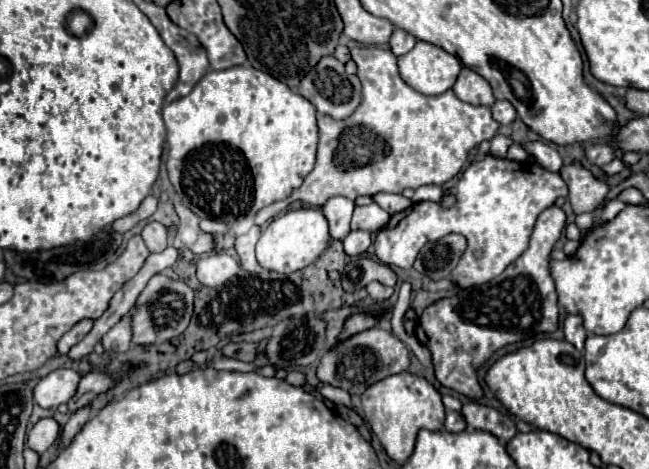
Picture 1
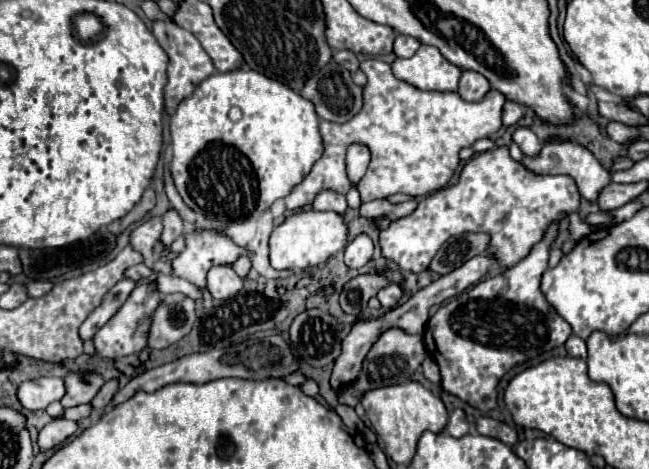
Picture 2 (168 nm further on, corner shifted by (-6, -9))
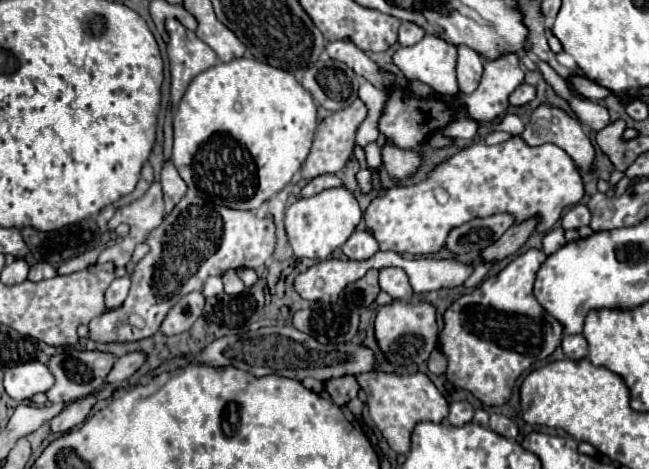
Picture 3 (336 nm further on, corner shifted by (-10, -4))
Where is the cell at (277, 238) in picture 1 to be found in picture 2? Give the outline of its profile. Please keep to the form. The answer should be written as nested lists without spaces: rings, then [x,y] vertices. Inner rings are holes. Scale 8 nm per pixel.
[[[314,210],[296,212],[274,228],[270,236],[270,264],[276,270],[292,270],[292,268],[306,270],[318,266],[344,248],[346,232],[348,228],[336,212],[314,212]]]

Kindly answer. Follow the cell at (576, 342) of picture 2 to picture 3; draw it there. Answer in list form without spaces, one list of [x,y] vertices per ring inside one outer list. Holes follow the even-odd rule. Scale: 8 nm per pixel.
[[[566,335],[562,339],[562,351],[568,359],[576,361],[576,359],[584,359],[588,357],[588,345],[586,345],[586,339],[582,335]]]

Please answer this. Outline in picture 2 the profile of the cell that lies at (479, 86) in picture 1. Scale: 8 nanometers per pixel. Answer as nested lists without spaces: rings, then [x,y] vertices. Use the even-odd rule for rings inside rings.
[[[464,70],[462,72],[458,94],[466,102],[480,102],[488,92],[490,92],[490,84],[488,84],[488,80],[482,74],[472,72],[472,70]]]

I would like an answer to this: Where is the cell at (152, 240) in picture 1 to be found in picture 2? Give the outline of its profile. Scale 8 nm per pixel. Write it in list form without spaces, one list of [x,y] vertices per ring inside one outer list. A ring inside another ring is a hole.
[[[150,218],[132,230],[130,244],[134,250],[142,252],[146,266],[152,266],[156,260],[152,248],[160,240],[160,236],[162,236],[162,220],[160,218]]]

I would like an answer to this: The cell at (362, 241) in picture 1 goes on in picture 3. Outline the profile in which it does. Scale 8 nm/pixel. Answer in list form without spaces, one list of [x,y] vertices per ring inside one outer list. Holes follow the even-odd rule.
[[[354,231],[350,239],[342,245],[342,251],[348,259],[362,261],[362,259],[372,257],[378,251],[378,241],[368,231]]]

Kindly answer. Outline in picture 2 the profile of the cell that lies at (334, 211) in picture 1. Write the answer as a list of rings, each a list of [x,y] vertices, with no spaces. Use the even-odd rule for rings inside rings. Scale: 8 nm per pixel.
[[[326,190],[326,192],[320,192],[320,194],[316,196],[312,208],[314,208],[314,210],[332,210],[332,212],[344,216],[346,210],[348,210],[348,204],[346,204],[346,196]]]

